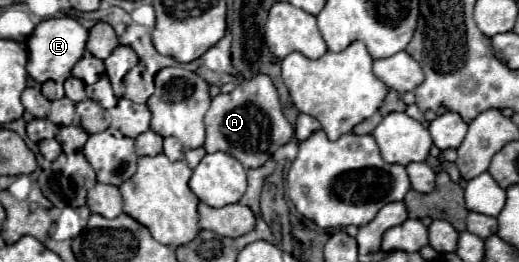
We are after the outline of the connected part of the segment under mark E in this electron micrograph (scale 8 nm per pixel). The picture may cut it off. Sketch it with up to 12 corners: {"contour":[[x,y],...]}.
{"contour":[[43,19],[27,41],[27,73],[61,81],[83,57],[87,29]]}

